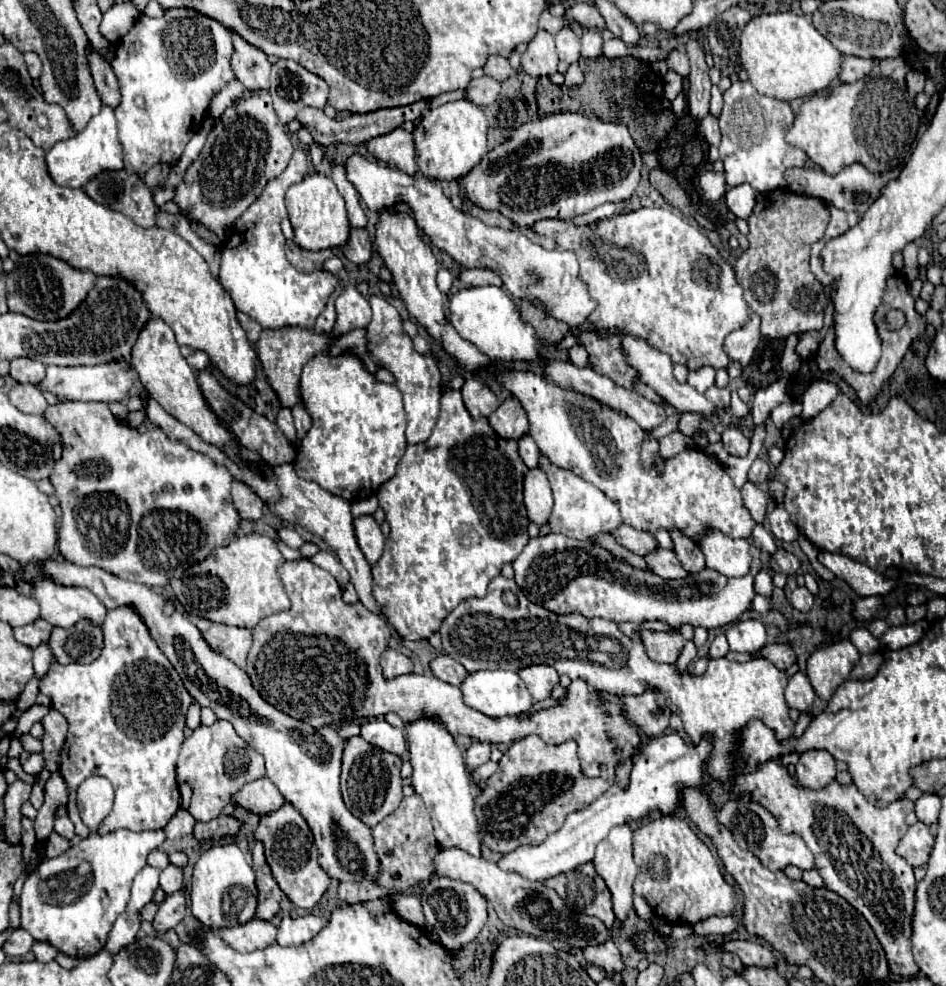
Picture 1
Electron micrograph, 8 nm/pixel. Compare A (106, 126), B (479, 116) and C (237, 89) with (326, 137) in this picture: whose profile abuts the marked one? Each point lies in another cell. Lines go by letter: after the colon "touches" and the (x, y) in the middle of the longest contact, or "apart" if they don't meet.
A: apart
B: touches (421, 115)
C: apart

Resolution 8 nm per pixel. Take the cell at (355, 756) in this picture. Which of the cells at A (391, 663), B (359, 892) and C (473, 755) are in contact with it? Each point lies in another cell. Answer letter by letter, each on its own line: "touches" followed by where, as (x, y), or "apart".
A: apart
B: touches (388, 814)
C: apart

